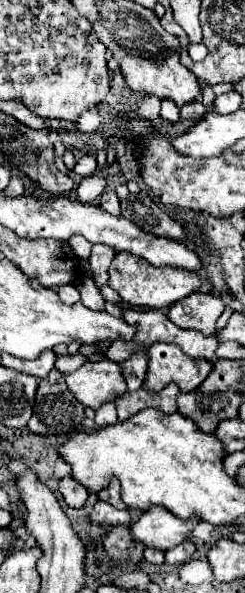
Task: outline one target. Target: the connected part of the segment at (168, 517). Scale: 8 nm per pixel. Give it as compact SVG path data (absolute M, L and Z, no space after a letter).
M153 505L151 509L143 511L139 521L129 523L129 531L133 541L151 549L167 551L185 541L195 523L197 521L179 521L179 517L167 513L167 509Z

